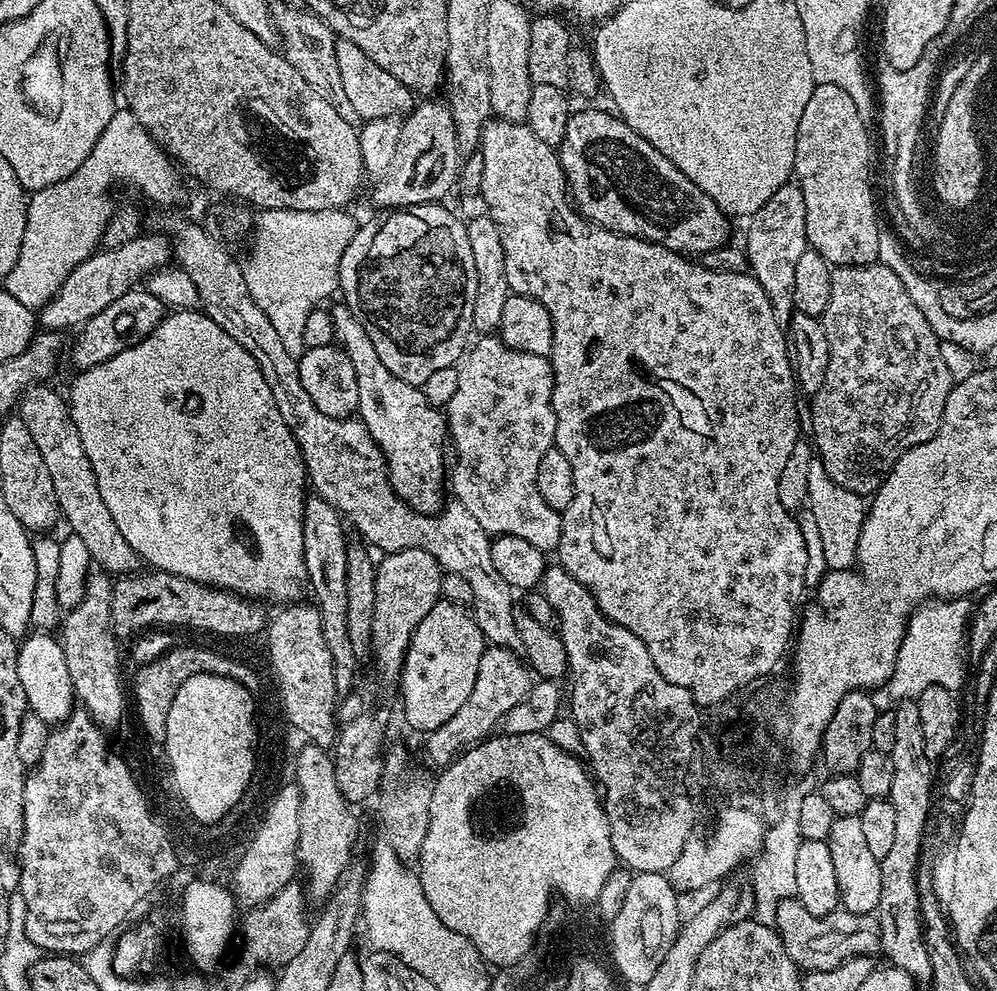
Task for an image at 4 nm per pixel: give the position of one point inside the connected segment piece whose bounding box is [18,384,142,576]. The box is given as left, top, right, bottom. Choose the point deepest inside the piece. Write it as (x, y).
(47, 416)

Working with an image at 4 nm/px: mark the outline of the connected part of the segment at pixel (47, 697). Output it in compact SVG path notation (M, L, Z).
M36 630L25 635L19 645L16 661L18 682L22 682L28 711L38 714L38 718L42 718L42 722L49 726L61 724L74 711L74 693L70 682L70 670L66 670L66 654L59 639L44 630Z

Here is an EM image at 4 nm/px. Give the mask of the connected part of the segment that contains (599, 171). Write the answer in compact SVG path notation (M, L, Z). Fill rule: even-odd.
M584 108L581 112L573 111L568 117L568 125L566 126L566 134L564 141L558 145L558 155L560 164L564 167L564 178L568 181L568 191L570 199L577 212L586 220L602 226L606 230L616 232L619 236L631 236L633 232L637 236L643 236L646 240L659 241L659 243L672 248L675 252L681 254L701 254L706 251L720 248L729 243L728 238L728 220L729 217L722 211L718 202L714 198L710 198L710 194L706 194L694 182L690 182L690 178L686 178L686 174L682 174L682 170L678 170L678 166L674 166L674 162L670 162L670 158L666 158L666 154L659 152L654 146L650 146L650 142L646 142L646 138L642 138L642 134L638 134L626 121L620 119L619 115L603 112L600 108ZM632 200L636 203L636 212L640 217L636 220L636 228L632 228Z

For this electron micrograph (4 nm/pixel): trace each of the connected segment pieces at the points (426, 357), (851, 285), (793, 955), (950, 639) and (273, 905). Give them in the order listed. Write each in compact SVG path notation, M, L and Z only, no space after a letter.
M443 203L415 204L406 210L392 210L379 224L372 220L357 227L353 240L346 247L340 262L339 295L343 303L366 326L378 358L386 370L402 382L422 386L426 378L439 377L455 365L469 347L468 335L473 335L474 296L478 276L474 270L473 251L467 237L468 225L459 220Z
M846 264L832 268L830 302L822 317L826 338L830 338L830 366L822 390L811 397L814 452L834 482L863 498L871 497L882 486L884 477L914 446L934 438L946 410L946 398L954 383L942 358L941 340L914 306L914 298L902 286L902 278L886 265Z
M795 898L779 901L774 912L774 926L786 946L786 952L801 971L809 973L832 970L844 960L872 956L881 949L880 921L873 913L854 914L839 908L826 916L816 916L810 914Z
M933 598L925 600L908 617L908 628L898 650L892 677L886 685L886 691L893 696L893 701L918 698L922 690L930 690L930 686L960 690L964 684L966 633L970 621L968 603L964 598Z
M296 882L287 884L282 890L278 890L278 894L274 894L274 898L264 904L249 907L245 916L243 913L238 940L240 936L240 964L245 968L245 973L255 973L261 967L259 964L283 966L306 946L310 916L308 920L308 912L304 909L305 889L298 885Z

